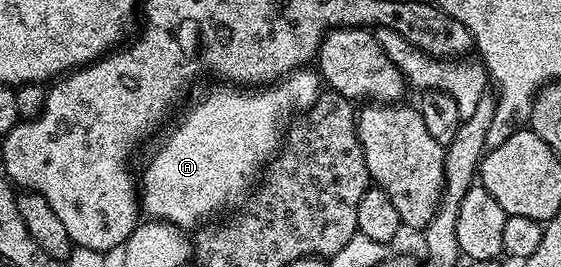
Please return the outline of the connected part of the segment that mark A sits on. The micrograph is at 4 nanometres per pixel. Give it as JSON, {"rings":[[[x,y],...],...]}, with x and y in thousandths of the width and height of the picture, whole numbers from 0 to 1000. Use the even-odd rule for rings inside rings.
{"rings":[[[556,255],[524,262],[499,303],[469,330],[422,330],[412,315],[392,315],[380,352],[353,371],[316,449],[314,476],[294,509],[292,536],[258,614],[257,655],[246,667],[246,738],[255,798],[266,820],[292,820],[323,854],[349,854],[365,824],[383,820],[378,813],[390,787],[428,753],[435,723],[439,734],[451,708],[467,640],[492,588],[492,566],[510,513],[515,457],[553,408],[572,348],[574,296]]]}

